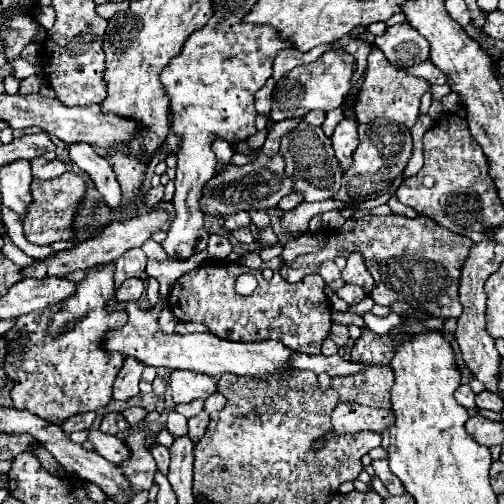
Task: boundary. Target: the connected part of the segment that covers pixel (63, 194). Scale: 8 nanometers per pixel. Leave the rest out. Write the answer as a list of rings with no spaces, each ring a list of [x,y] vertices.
[[[66,171],[64,175],[52,179],[52,181],[38,181],[34,179],[30,185],[30,191],[34,195],[34,203],[28,209],[26,221],[24,221],[24,235],[34,245],[50,245],[54,241],[68,241],[72,239],[72,217],[76,211],[78,201],[82,199],[86,191],[86,183],[80,175]]]

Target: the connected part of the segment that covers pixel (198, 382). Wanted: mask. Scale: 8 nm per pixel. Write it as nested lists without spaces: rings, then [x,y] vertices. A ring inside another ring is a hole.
[[[172,371],[168,385],[172,389],[174,403],[190,403],[194,399],[206,399],[218,391],[216,381],[210,375],[196,375],[194,371]]]

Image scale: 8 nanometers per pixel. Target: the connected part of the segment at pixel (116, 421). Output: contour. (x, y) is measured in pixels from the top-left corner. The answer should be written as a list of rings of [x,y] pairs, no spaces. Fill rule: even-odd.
[[[112,411],[112,413],[104,415],[104,419],[102,419],[102,423],[100,423],[100,431],[102,431],[102,433],[110,433],[110,435],[124,433],[124,431],[128,431],[128,429],[130,429],[128,421],[126,421],[124,415],[118,413],[118,411]]]

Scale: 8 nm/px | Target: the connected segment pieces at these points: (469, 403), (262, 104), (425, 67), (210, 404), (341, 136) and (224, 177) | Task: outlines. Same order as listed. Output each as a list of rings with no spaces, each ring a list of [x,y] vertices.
[[[460,385],[458,389],[456,389],[456,401],[462,405],[462,407],[476,407],[476,403],[474,403],[474,391],[468,387],[468,385]]]
[[[268,79],[264,87],[256,93],[256,111],[258,115],[268,117],[268,111],[272,109],[272,89],[274,89],[274,79]]]
[[[424,61],[424,63],[418,63],[418,65],[410,65],[410,67],[398,67],[398,65],[394,65],[394,67],[400,69],[402,73],[424,77],[430,85],[444,85],[446,83],[446,75],[440,69],[436,69],[430,61]]]
[[[216,393],[216,395],[210,395],[210,397],[206,399],[204,409],[206,409],[208,413],[216,413],[216,411],[224,409],[224,403],[226,403],[226,399],[222,397],[222,393]]]
[[[350,115],[350,117],[344,117],[336,125],[336,129],[334,129],[332,137],[330,137],[332,139],[332,147],[336,151],[336,159],[340,161],[344,171],[352,163],[352,153],[356,151],[356,143],[360,143],[356,131],[358,131],[358,119],[354,115]]]
[[[216,139],[212,151],[216,153],[218,161],[224,163],[224,167],[204,185],[204,195],[200,197],[200,211],[204,211],[204,215],[224,217],[236,211],[250,211],[250,209],[266,211],[278,205],[278,201],[284,195],[288,195],[288,191],[292,193],[292,181],[284,175],[284,159],[280,155],[266,157],[264,153],[260,153],[254,163],[238,167],[238,165],[230,165],[232,145],[228,145],[226,141]]]

